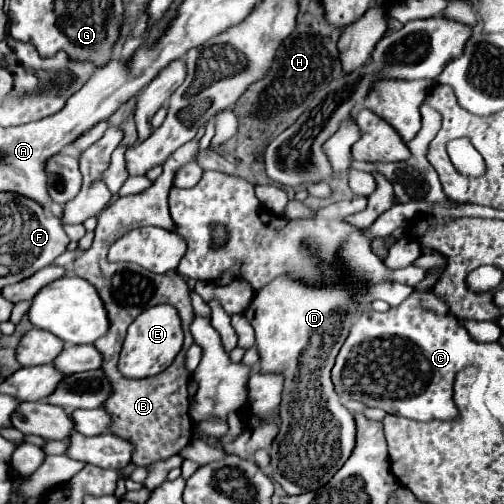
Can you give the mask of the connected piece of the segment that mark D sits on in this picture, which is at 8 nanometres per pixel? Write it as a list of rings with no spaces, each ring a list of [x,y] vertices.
[[[279,277],[263,287],[245,311],[247,321],[255,329],[261,371],[279,373],[285,377],[279,405],[279,431],[271,443],[269,455],[273,479],[281,483],[287,495],[299,495],[323,487],[343,467],[355,447],[355,421],[341,405],[341,397],[331,383],[331,367],[335,365],[335,357],[347,339],[351,323],[357,315],[355,309],[355,301],[343,287],[311,289],[303,283],[297,283],[295,279]]]

